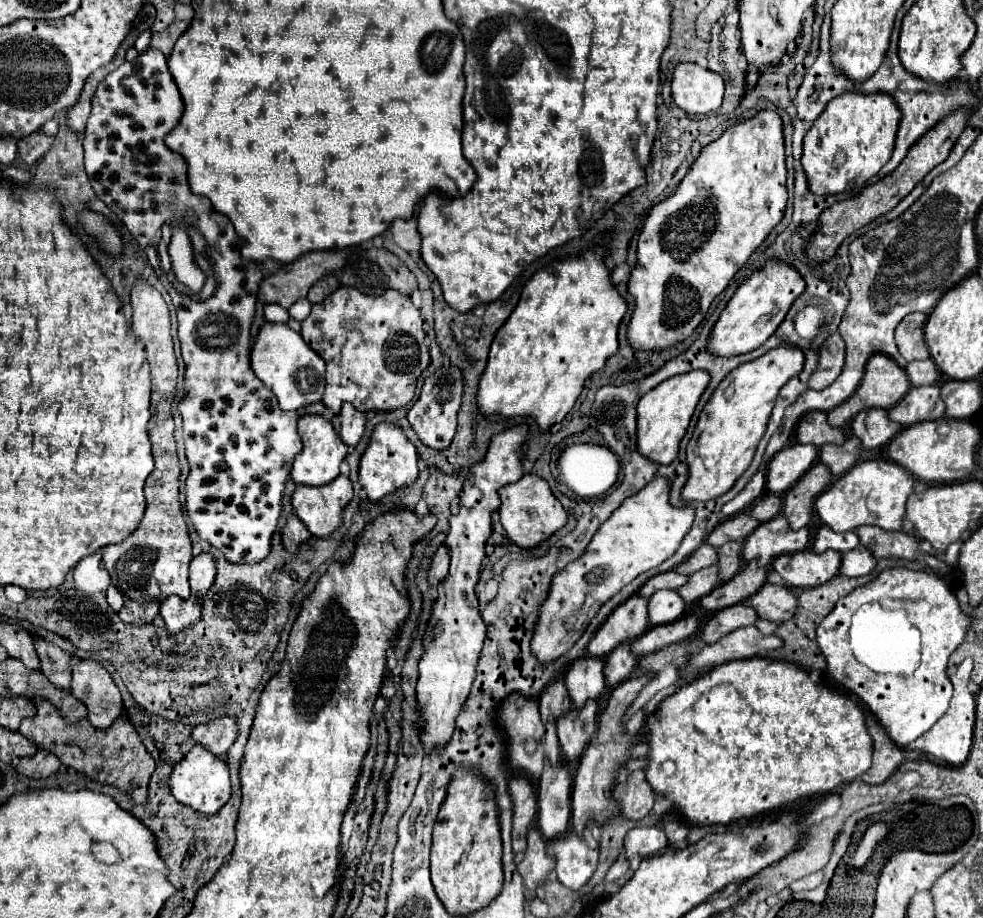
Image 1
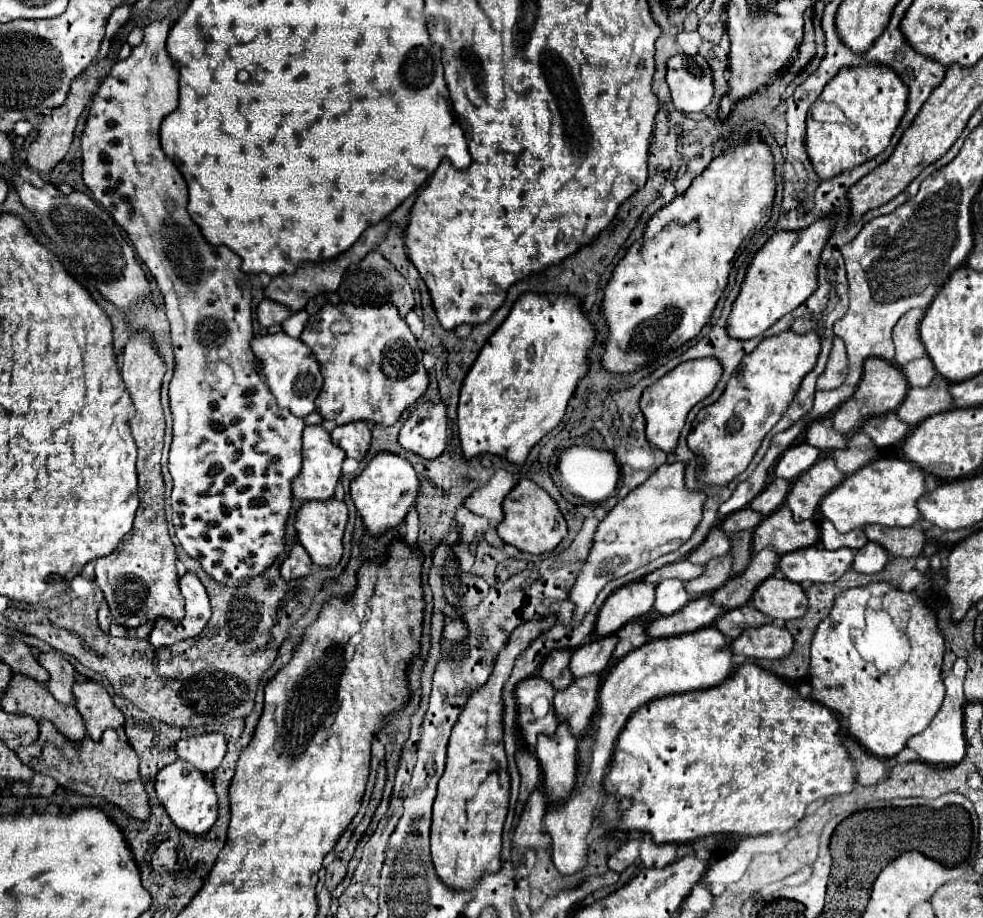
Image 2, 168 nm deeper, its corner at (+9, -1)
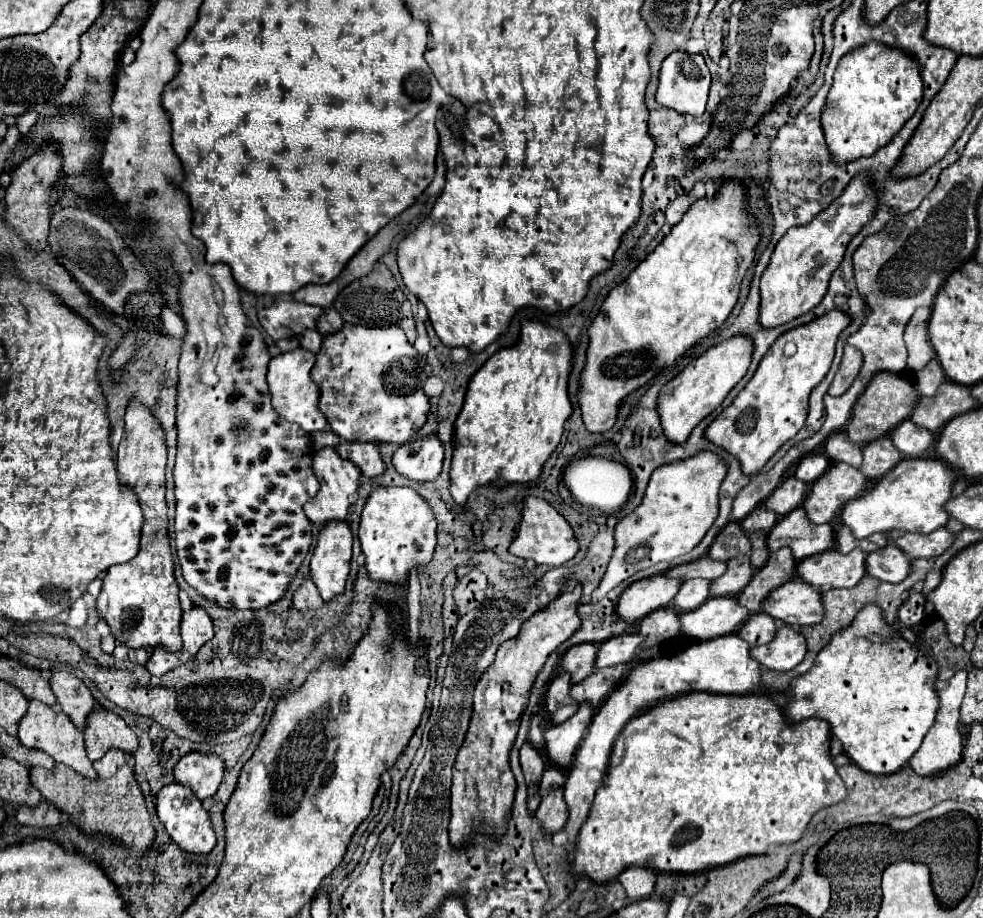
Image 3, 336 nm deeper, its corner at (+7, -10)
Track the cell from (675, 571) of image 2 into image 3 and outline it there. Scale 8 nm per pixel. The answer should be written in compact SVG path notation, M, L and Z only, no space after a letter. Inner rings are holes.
M707 556L695 560L695 562L687 562L683 566L675 566L671 570L665 572L667 578L681 578L681 580L689 580L689 578L705 578L705 580L715 580L725 572L727 564L725 562L715 562Z

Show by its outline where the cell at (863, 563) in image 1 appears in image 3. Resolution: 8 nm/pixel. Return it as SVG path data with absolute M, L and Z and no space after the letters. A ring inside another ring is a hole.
M893 544L869 552L865 560L865 570L869 576L891 584L901 582L909 574L909 568L911 568L911 558Z

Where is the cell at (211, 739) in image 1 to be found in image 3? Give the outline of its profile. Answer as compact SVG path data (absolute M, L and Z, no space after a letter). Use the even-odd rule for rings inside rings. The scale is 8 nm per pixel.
M189 752L175 764L175 782L189 786L197 798L213 796L221 784L225 764L217 754Z

